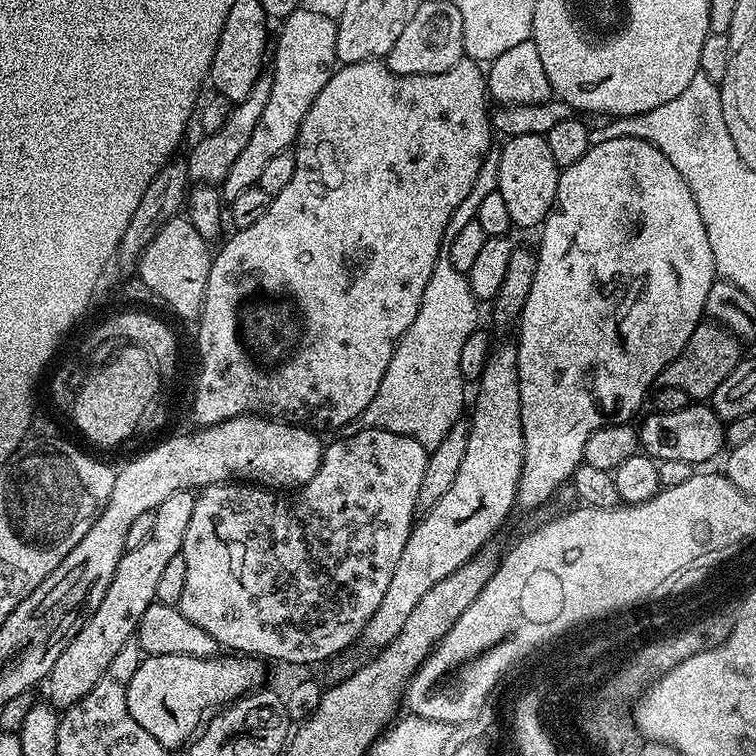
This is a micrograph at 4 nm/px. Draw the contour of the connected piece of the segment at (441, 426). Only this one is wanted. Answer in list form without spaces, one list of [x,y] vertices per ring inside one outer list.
[[[441,248],[434,274],[430,274],[430,282],[426,282],[426,291],[422,293],[422,306],[418,306],[418,318],[410,322],[410,330],[398,343],[390,358],[390,366],[386,366],[386,374],[382,374],[382,386],[378,386],[378,394],[374,394],[374,402],[364,412],[363,423],[370,428],[390,430],[394,434],[402,434],[422,442],[422,446],[431,449],[446,438],[450,426],[461,419],[464,408],[464,387],[466,381],[460,374],[458,354],[462,354],[462,345],[471,332],[477,331],[480,320],[480,308],[476,295],[468,285],[467,275],[458,270],[450,262],[450,250]]]

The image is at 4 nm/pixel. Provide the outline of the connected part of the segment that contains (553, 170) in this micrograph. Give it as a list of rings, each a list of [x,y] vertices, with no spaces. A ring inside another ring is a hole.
[[[509,136],[503,143],[504,145],[499,145],[498,148],[500,161],[497,191],[506,201],[506,206],[510,209],[510,218],[517,229],[539,229],[555,205],[558,178],[562,169],[554,162],[554,154],[550,154],[550,146],[544,136]]]

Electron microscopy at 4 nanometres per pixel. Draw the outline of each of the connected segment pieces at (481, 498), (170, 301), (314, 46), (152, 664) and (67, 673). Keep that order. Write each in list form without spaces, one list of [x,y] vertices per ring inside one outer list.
[[[504,344],[489,355],[484,373],[480,376],[476,392],[476,405],[470,415],[470,440],[466,442],[466,454],[462,458],[462,466],[454,477],[454,483],[429,512],[423,513],[415,521],[410,538],[406,538],[406,546],[402,555],[398,557],[398,566],[394,566],[394,575],[390,577],[390,587],[386,595],[374,610],[374,618],[366,622],[362,644],[372,650],[381,650],[387,647],[394,638],[398,638],[398,630],[402,630],[402,622],[410,618],[410,610],[418,606],[418,602],[430,591],[430,586],[442,582],[458,566],[462,566],[471,556],[476,555],[481,548],[489,543],[488,540],[504,524],[504,519],[516,508],[518,482],[522,474],[524,461],[524,439],[522,438],[522,406],[518,394],[518,354],[516,344]]]
[[[181,214],[170,217],[166,226],[162,226],[162,230],[154,236],[154,242],[150,242],[140,255],[138,277],[142,282],[146,282],[151,290],[154,290],[166,308],[184,320],[199,321],[200,311],[206,298],[206,282],[210,278],[210,266],[214,255],[213,249],[208,248],[211,248],[209,241],[204,240],[202,234],[198,234],[198,230],[194,230],[194,226],[190,226],[187,215]]]
[[[301,6],[294,9],[279,25],[280,37],[275,37],[274,52],[276,57],[270,60],[270,99],[262,118],[258,118],[258,126],[254,126],[254,135],[246,142],[242,154],[230,166],[230,174],[222,183],[222,195],[230,202],[242,194],[242,190],[250,190],[259,185],[262,169],[277,154],[289,151],[296,143],[302,122],[322,86],[330,82],[333,72],[338,67],[336,59],[336,20],[324,12],[315,12],[312,8]]]
[[[183,652],[145,655],[138,670],[134,670],[134,678],[130,678],[130,714],[146,734],[158,738],[163,748],[183,749],[197,735],[207,708],[227,706],[263,685],[263,666],[259,659],[243,654],[217,654],[210,658],[194,658]]]
[[[188,490],[170,494],[170,498],[166,498],[166,502],[162,502],[156,507],[154,530],[150,530],[150,538],[146,538],[146,542],[142,542],[142,546],[134,546],[125,551],[123,558],[118,562],[118,570],[114,570],[114,578],[110,582],[110,590],[106,590],[106,598],[102,598],[102,602],[98,602],[98,610],[89,614],[88,619],[78,630],[78,634],[74,634],[74,638],[68,643],[66,650],[62,650],[62,654],[58,654],[58,662],[54,662],[54,666],[48,672],[46,685],[48,684],[49,697],[47,699],[52,708],[63,710],[74,706],[82,698],[86,698],[86,694],[90,694],[90,690],[94,690],[94,686],[98,686],[98,678],[102,678],[102,674],[106,674],[110,662],[114,659],[114,654],[118,654],[118,650],[122,650],[122,646],[126,646],[126,642],[135,637],[136,630],[142,622],[142,614],[146,614],[146,610],[150,610],[150,606],[156,603],[158,582],[166,565],[170,563],[170,558],[181,555],[184,551],[186,526],[190,526],[190,517],[194,515],[195,501],[196,496]]]

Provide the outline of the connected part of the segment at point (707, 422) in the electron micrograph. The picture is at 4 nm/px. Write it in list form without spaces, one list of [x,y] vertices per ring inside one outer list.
[[[692,402],[687,408],[674,410],[674,414],[653,411],[651,415],[638,424],[640,448],[657,462],[678,458],[678,462],[704,466],[707,465],[704,464],[707,460],[712,460],[719,454],[720,448],[725,447],[725,425],[707,403]]]

